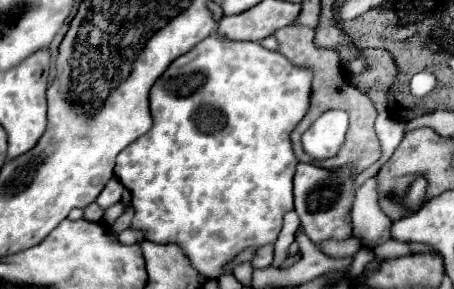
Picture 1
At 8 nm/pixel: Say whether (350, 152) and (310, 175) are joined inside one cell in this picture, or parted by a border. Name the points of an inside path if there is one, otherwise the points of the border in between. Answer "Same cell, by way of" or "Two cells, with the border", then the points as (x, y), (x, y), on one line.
Two cells, with the border (299, 163), (313, 164), (317, 167), (327, 168), (329, 170), (338, 169), (347, 165), (352, 165), (353, 171), (355, 172), (355, 175), (357, 175)

